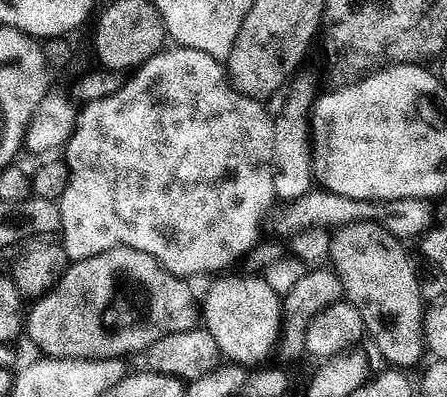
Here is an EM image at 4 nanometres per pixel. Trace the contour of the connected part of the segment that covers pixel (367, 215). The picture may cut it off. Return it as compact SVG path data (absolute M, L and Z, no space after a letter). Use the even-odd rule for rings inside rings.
M311 189L292 202L276 206L267 221L275 221L281 227L297 227L313 221L313 228L338 229L356 221L379 222L390 234L398 239L416 238L426 232L425 205L422 198L397 199L389 201L353 201L350 197L337 196L322 189Z

